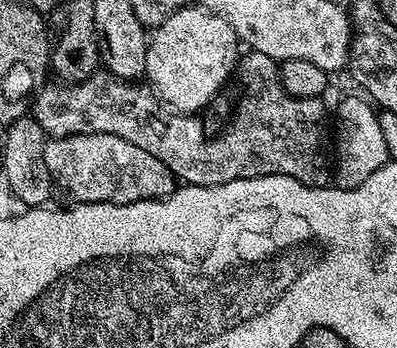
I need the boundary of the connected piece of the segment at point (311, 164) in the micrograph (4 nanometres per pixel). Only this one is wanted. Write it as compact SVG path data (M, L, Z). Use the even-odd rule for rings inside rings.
M249 50L240 55L239 61L235 67L235 74L241 77L241 103L237 106L237 119L229 126L226 134L221 134L218 138L205 139L205 126L200 122L200 117L190 116L182 113L161 114L163 111L163 103L156 93L148 85L132 86L129 82L124 82L121 78L116 78L113 74L104 74L98 72L91 75L85 82L75 82L68 87L69 90L65 94L65 102L57 102L54 106L41 106L35 111L38 119L49 122L61 122L60 137L66 138L72 134L114 134L123 140L131 140L131 144L143 148L143 152L151 152L151 156L155 156L155 160L163 160L163 164L167 164L167 168L173 174L174 179L180 180L182 183L190 186L222 186L223 184L231 184L240 178L262 178L268 174L282 174L288 178L299 180L305 186L323 186L328 187L331 182L331 114L325 111L324 101L321 98L296 98L291 96L283 88L281 83L281 67L278 59L271 56L263 56L263 52L258 50Z

